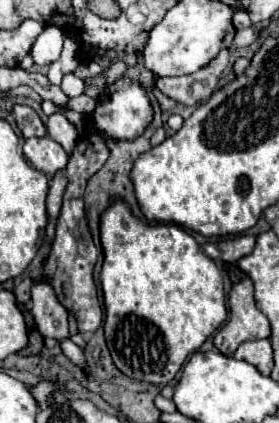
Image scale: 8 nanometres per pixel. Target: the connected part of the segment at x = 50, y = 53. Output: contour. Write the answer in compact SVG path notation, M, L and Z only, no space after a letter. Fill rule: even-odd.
M48 26L34 42L30 56L34 58L34 62L38 66L46 66L52 64L60 52L62 52L62 42L64 42L64 32L60 28Z

